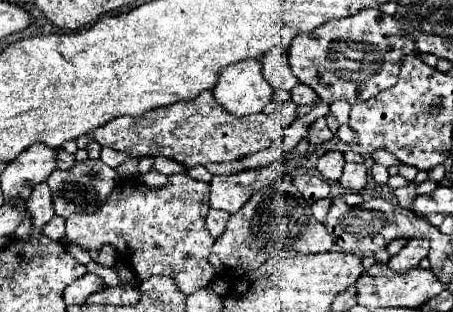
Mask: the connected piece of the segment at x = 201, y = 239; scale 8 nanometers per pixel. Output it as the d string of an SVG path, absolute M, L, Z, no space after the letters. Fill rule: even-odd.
M187 174L169 176L165 188L153 190L141 184L139 180L121 180L111 192L109 200L92 214L73 213L67 218L67 238L83 246L85 250L99 250L103 244L111 244L121 258L127 258L129 266L135 270L139 280L149 276L171 276L183 294L193 294L205 286L215 276L215 268L209 262L209 252L213 248L213 238L205 228L205 216L209 210L209 184L195 180Z

